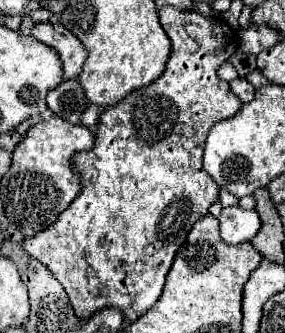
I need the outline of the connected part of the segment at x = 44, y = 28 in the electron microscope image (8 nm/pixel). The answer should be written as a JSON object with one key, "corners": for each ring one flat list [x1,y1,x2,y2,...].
{"corners":[[50,21,36,23,32,29,32,35,40,43,46,43,48,47,52,47,58,53,66,81,76,79,80,75,88,53,84,49,84,45,62,23,50,23]]}

